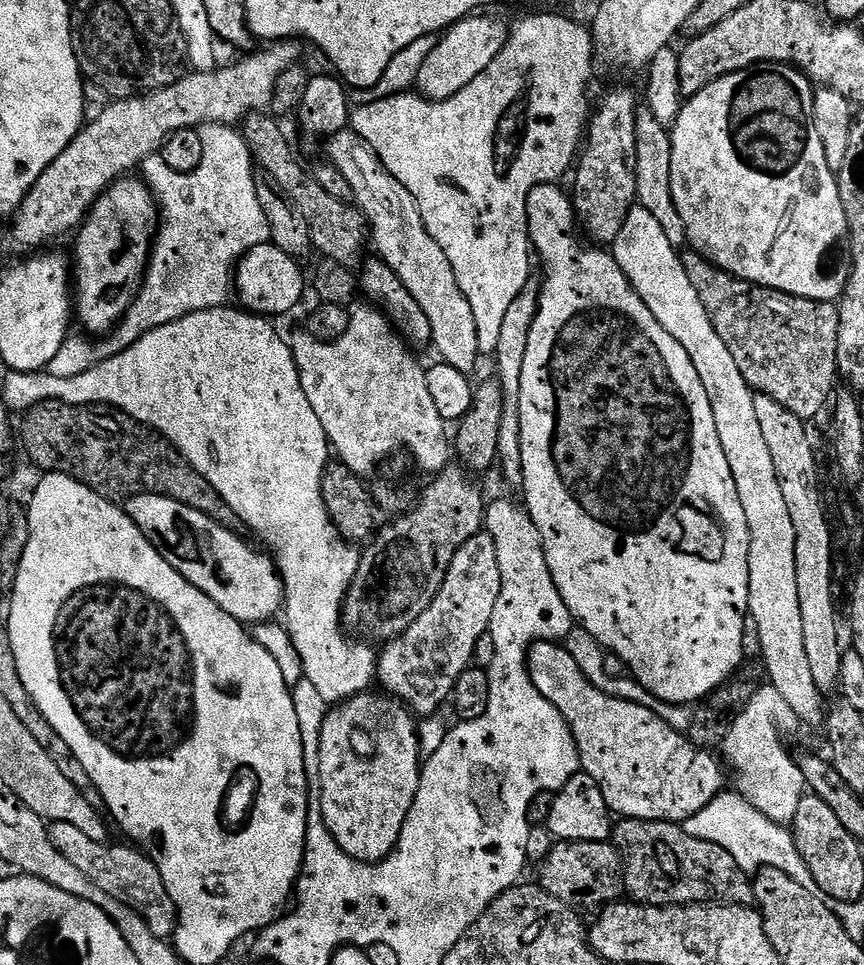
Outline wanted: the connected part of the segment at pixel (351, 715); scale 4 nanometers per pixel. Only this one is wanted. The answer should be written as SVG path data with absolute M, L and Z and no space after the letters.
M387 694L372 695L355 696L344 701L343 704L335 705L329 711L332 713L325 718L324 725L320 728L320 804L318 804L318 810L324 815L324 821L334 842L347 856L367 864L378 864L396 849L396 843L402 834L402 826L406 822L406 814L410 814L410 806L414 806L414 798L418 794L422 755L420 756L420 740L416 737L415 722L417 723L417 721L414 719L413 713L409 712L399 700L394 700Z

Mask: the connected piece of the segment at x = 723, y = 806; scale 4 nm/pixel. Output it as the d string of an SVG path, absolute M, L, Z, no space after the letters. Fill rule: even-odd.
M734 790L720 792L702 810L684 820L681 827L686 830L686 834L702 841L713 842L714 845L721 846L722 850L729 851L738 862L738 866L742 866L746 873L755 874L763 868L781 870L801 883L806 890L817 891L814 876L803 861L791 831L785 825L766 818L752 803Z

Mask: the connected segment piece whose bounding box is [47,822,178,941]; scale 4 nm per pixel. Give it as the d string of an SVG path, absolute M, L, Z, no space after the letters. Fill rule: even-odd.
M70 822L49 823L47 827L49 840L58 852L76 869L82 870L99 889L106 890L110 897L118 902L126 902L126 906L134 909L144 919L146 926L150 926L154 938L171 941L175 937L178 923L176 907L162 882L162 874L158 874L156 863L147 854L132 846L123 848L113 842L94 842L94 838L70 826Z

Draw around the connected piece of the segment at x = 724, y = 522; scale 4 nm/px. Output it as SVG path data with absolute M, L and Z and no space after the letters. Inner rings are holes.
M554 183L554 184L539 184L539 185L538 185L538 186L534 186L534 190L530 190L530 194L529 194L529 195L528 195L528 197L527 197L527 198L526 198L526 214L525 214L525 215L524 215L524 218L525 218L525 221L526 221L526 235L527 235L527 237L528 237L528 239L529 239L529 240L531 240L531 241L532 241L532 247L533 247L533 249L534 249L534 252L535 252L535 255L536 255L536 256L537 256L537 257L538 257L538 260L539 260L539 263L540 263L540 260L541 260L541 262L542 262L542 263L544 263L544 280L545 280L545 281L544 281L544 280L543 280L543 284L542 284L542 287L541 287L541 289L540 289L540 301L539 301L539 302L538 302L538 312L537 312L537 314L536 314L536 317L535 317L535 318L534 318L534 324L533 324L533 325L532 325L532 326L530 326L530 342L529 342L529 343L527 343L527 345L526 345L526 362L522 362L522 390L521 390L521 391L520 391L520 425L521 425L521 426L522 426L522 470L523 470L523 471L524 471L524 483L523 483L523 485L522 485L522 491L524 491L524 500L525 500L525 501L524 501L524 500L523 500L523 503L524 503L524 504L525 504L525 505L526 505L526 511L527 511L527 513L528 513L528 515L529 515L529 516L531 516L531 518L532 518L532 521L533 521L533 522L534 522L534 526L535 526L535 527L536 527L536 529L537 529L537 530L538 530L538 531L540 531L540 537L541 537L541 538L542 538L542 542L543 542L543 543L544 543L544 553L545 553L545 554L546 554L546 566L550 566L550 574L551 574L551 575L552 575L552 577L553 577L553 578L554 578L554 586L558 586L558 594L562 594L562 602L566 602L566 606L567 606L567 607L568 607L568 609L569 609L569 610L570 610L570 614L571 614L571 615L572 615L572 619L573 619L573 621L575 621L575 623L576 623L576 624L577 624L577 625L579 625L579 627L581 627L581 628L585 628L585 629L586 629L586 631L589 631L589 632L590 632L590 634L592 634L592 635L593 635L593 636L594 636L594 638L596 638L596 639L597 639L597 642L598 642L598 643L600 643L600 646L601 646L601 649L604 649L604 650L607 650L607 651L608 651L608 652L609 652L609 653L612 653L612 654L614 654L614 655L616 655L616 656L617 656L617 657L618 657L618 658L620 658L620 659L621 659L621 660L622 660L622 662L624 662L624 663L625 663L625 666L626 666L626 668L627 668L627 671L628 671L628 672L629 672L629 673L630 673L630 676L631 676L631 678L632 678L632 679L633 679L633 680L635 680L635 681L636 681L636 682L637 682L637 683L639 683L639 684L640 684L640 685L641 685L641 686L642 686L642 687L644 687L644 688L645 688L645 690L647 690L647 691L648 691L648 692L649 692L649 693L650 693L650 694L652 694L652 695L653 695L653 696L654 696L654 698L656 698L656 699L658 699L658 700L661 700L661 701L662 701L662 702L664 702L664 703L670 703L670 704L677 704L677 705L687 705L687 706L692 706L692 705L695 705L695 704L696 704L696 703L697 703L697 702L700 702L700 701L703 701L703 700L704 700L704 699L705 699L705 698L708 698L708 697L711 697L711 694L712 694L712 692L713 692L713 690L715 690L715 689L716 689L716 688L720 688L720 687L722 687L722 685L723 685L723 684L725 684L725 682L727 682L727 680L731 680L731 679L732 679L732 677L733 677L733 676L735 676L735 675L737 675L737 673L739 673L739 671L740 671L740 669L741 669L741 667L742 667L742 665L743 665L743 664L744 664L744 663L745 663L745 660L746 660L746 657L744 657L744 624L745 624L745 628L746 628L746 621L747 621L747 620L748 620L748 619L749 619L749 615L748 615L748 595L749 595L749 594L750 594L750 530L749 530L749 529L748 529L748 527L747 527L747 526L746 526L746 514L745 514L745 513L744 513L744 511L742 511L742 502L738 502L738 486L734 486L734 474L730 474L730 462L726 462L726 454L725 454L725 453L724 453L724 451L723 451L723 450L722 450L722 442L718 442L718 426L714 426L714 410L713 410L713 409L712 409L712 407L711 407L711 406L710 406L710 398L709 398L709 397L708 397L708 395L707 395L707 394L706 394L706 386L702 386L702 378L698 378L698 370L694 370L694 362L690 362L690 354L686 354L686 350L682 350L682 346L681 346L681 345L680 345L680 344L679 344L679 342L678 342L678 341L677 341L677 340L675 340L675 339L674 339L674 337L672 337L672 336L671 336L671 335L670 335L670 333L669 333L669 332L667 332L667 331L666 331L666 330L665 330L665 329L664 329L664 328L663 328L663 327L662 327L662 325L661 325L661 324L660 324L660 323L659 323L659 322L658 322L658 318L654 318L654 314L650 314L650 310L649 310L649 309L648 309L648 307L647 307L647 306L646 306L646 302L642 302L642 298L641 298L641 297L640 297L640 296L639 296L639 294L637 294L637 292L636 292L636 291L635 291L635 290L634 290L634 286L633 286L633 285L632 285L632 284L631 284L631 282L629 282L629 281L628 281L628 279L627 279L627 278L626 278L626 274L622 274L622 266L618 266L618 262L617 262L617 261L616 261L616 259L615 259L615 258L613 258L613 256L612 256L612 254L611 254L611 251L608 251L608 250L605 250L605 249L604 249L604 248L603 248L603 247L600 247L600 246L587 246L587 247L588 247L588 248L583 248L583 246L582 246L582 245L580 245L580 244L579 244L579 242L578 242L578 241L576 241L576 240L575 240L575 236L576 236L576 232L577 232L577 236L578 236L578 221L577 221L577 218L576 218L576 209L575 209L575 208L573 208L573 206L572 206L572 202L571 202L571 199L570 199L570 196L569 196L569 193L568 193L568 192L567 192L567 191L565 191L565 189L564 189L564 192L563 192L563 190L562 190L562 189L560 189L560 187L561 187L561 185L560 185L560 184L559 184L559 183Z

